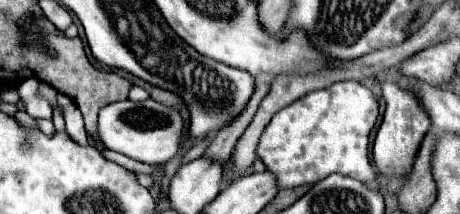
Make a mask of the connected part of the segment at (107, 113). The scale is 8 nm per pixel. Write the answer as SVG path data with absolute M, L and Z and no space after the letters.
M117 101L99 111L99 139L107 149L119 151L143 163L161 165L173 159L181 149L181 137L185 135L185 123L179 111L159 101Z

